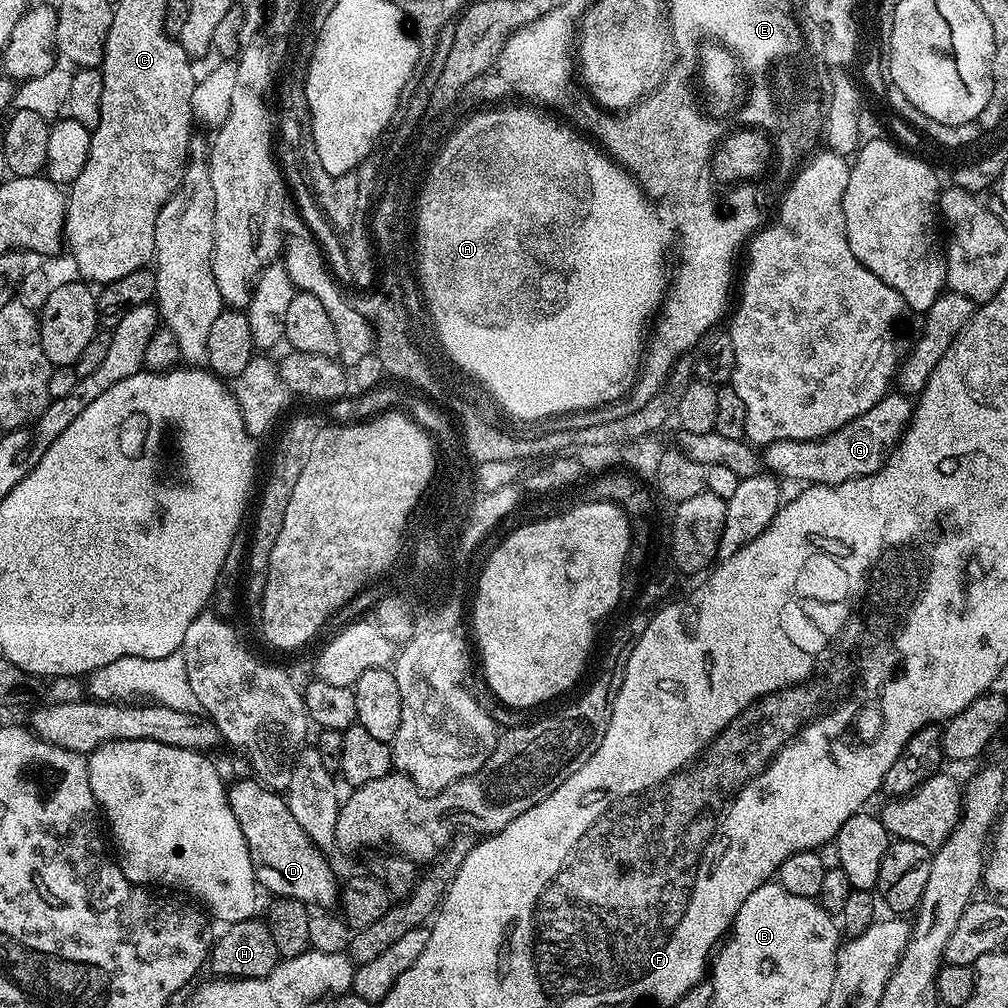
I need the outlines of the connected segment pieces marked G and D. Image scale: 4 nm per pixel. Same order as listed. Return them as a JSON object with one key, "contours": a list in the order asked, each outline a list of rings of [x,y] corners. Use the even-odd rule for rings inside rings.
{"contours":[[[[889,391],[874,407],[866,410],[866,414],[820,440],[783,440],[763,445],[763,467],[781,481],[797,480],[800,486],[838,485],[857,476],[874,474],[887,461],[889,451],[900,443],[904,429],[912,421],[913,407],[913,401],[905,393]]],[[[237,778],[227,785],[228,801],[230,810],[234,810],[234,818],[238,818],[238,826],[242,826],[242,838],[246,838],[246,850],[250,850],[250,862],[254,866],[257,885],[264,888],[272,896],[293,896],[295,900],[315,906],[317,909],[328,910],[337,903],[338,900],[338,880],[336,884],[336,872],[328,865],[328,860],[323,851],[315,848],[306,834],[302,831],[302,826],[298,826],[294,814],[290,814],[290,806],[287,799],[281,793],[272,791],[265,784],[260,783],[255,778]]]]}

